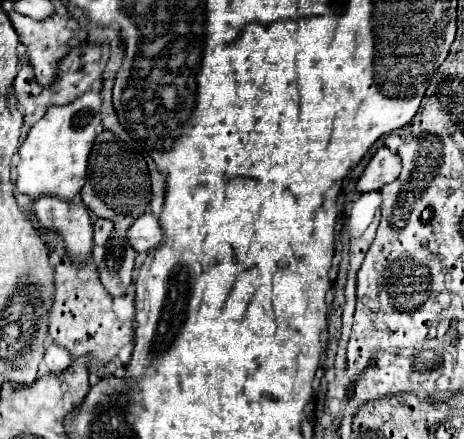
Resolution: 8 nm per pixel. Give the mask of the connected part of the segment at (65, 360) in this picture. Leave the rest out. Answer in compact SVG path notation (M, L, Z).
M48 346L48 352L44 354L44 370L48 374L62 374L64 370L68 370L72 364L72 358L68 356L68 352L64 352L64 348L60 346Z

